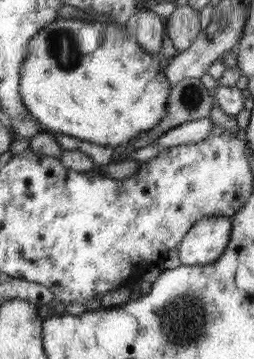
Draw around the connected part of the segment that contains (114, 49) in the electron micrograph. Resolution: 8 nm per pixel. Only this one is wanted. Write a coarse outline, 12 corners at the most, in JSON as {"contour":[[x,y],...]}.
{"contour":[[58,18],[20,95],[46,130],[118,147],[166,115],[160,59]]}

